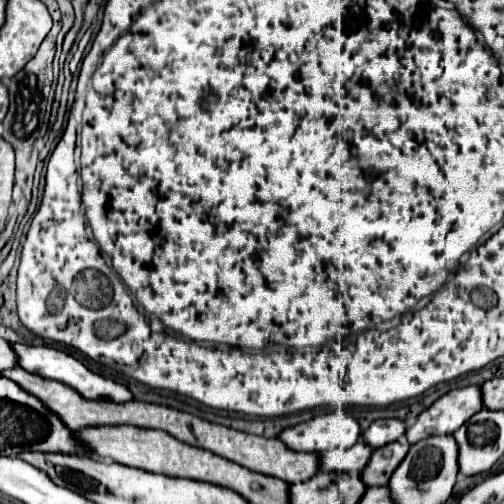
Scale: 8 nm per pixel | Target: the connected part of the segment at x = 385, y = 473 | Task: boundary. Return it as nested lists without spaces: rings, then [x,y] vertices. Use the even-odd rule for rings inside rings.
[[[391,442],[373,452],[369,466],[363,470],[363,482],[367,486],[385,486],[393,474],[393,470],[403,462],[409,452],[409,442]]]

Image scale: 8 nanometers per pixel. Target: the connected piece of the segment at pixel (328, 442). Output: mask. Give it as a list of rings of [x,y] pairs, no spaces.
[[[335,410],[287,428],[279,438],[297,452],[325,452],[331,448],[351,448],[361,438],[361,426],[347,412]]]

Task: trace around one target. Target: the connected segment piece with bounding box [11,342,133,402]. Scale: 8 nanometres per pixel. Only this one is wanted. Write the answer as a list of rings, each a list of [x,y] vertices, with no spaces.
[[[11,344],[11,350],[15,352],[17,358],[17,366],[21,366],[23,370],[37,374],[41,378],[49,378],[49,380],[59,380],[67,386],[71,386],[73,390],[77,390],[83,398],[109,398],[111,402],[129,402],[133,400],[131,392],[123,386],[117,384],[113,380],[107,380],[99,374],[93,374],[91,370],[87,370],[79,360],[75,360],[73,356],[57,350],[57,348],[49,348],[49,346],[27,346],[27,344]]]

